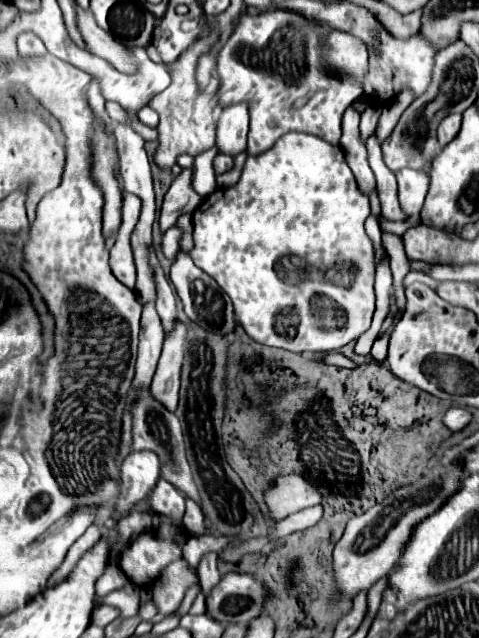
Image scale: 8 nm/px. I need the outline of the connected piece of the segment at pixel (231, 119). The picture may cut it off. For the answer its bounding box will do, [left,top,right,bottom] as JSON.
[216,103,248,157]

